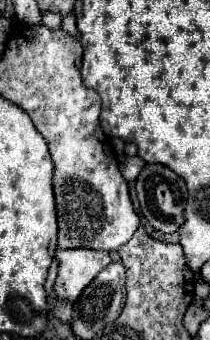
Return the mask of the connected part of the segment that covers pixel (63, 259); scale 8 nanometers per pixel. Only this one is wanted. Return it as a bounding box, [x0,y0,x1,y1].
[54,249,110,303]

